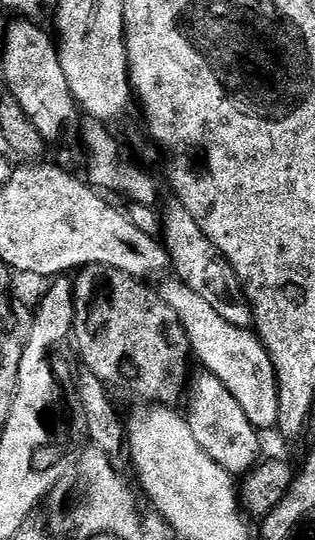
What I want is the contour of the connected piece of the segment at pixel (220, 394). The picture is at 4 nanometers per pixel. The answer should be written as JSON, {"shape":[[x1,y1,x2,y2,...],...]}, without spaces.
{"shape":[[203,370,202,375,195,374,192,384,188,389,190,399,190,411,188,410,188,422,192,429,192,437,216,465,220,465,235,477,245,476,254,470,260,462,258,454,262,451,262,439,259,428,248,421,244,409,240,409,240,401,232,397,224,383,213,372]]}

